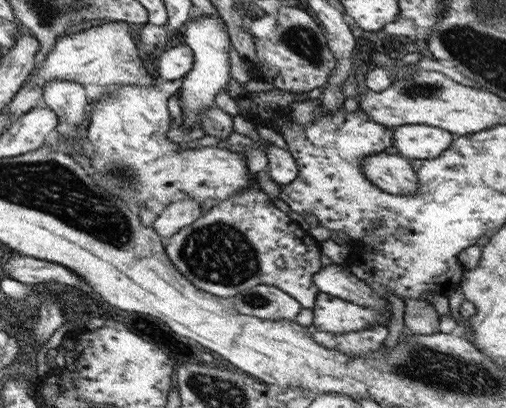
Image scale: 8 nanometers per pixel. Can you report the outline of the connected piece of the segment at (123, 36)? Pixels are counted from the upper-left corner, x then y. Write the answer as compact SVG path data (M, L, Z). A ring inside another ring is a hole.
M108 22L101 26L87 28L73 35L58 38L53 49L41 63L34 63L33 70L26 82L31 82L40 89L51 80L69 80L77 84L97 84L104 88L114 85L153 85L153 80L141 64L135 40L127 28L127 22Z

